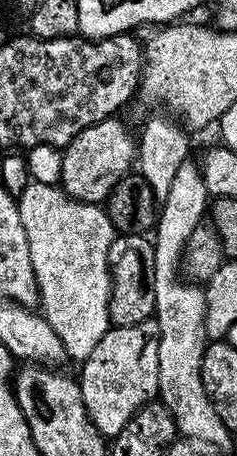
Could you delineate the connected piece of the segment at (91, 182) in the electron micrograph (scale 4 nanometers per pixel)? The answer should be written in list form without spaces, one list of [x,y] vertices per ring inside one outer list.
[[[109,118],[88,126],[61,149],[63,172],[60,187],[71,200],[101,205],[112,194],[116,182],[131,175],[136,164],[136,136],[126,129],[124,121],[118,119]]]

